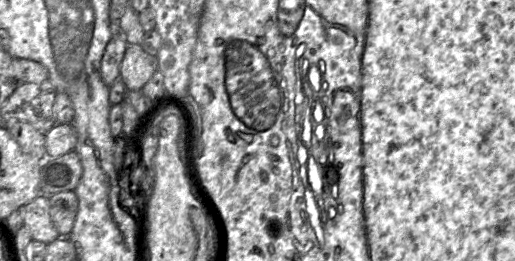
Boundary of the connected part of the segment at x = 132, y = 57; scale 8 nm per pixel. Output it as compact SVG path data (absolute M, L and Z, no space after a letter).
M128 44L120 66L120 79L127 90L141 90L158 70L156 55L148 54L140 44Z

